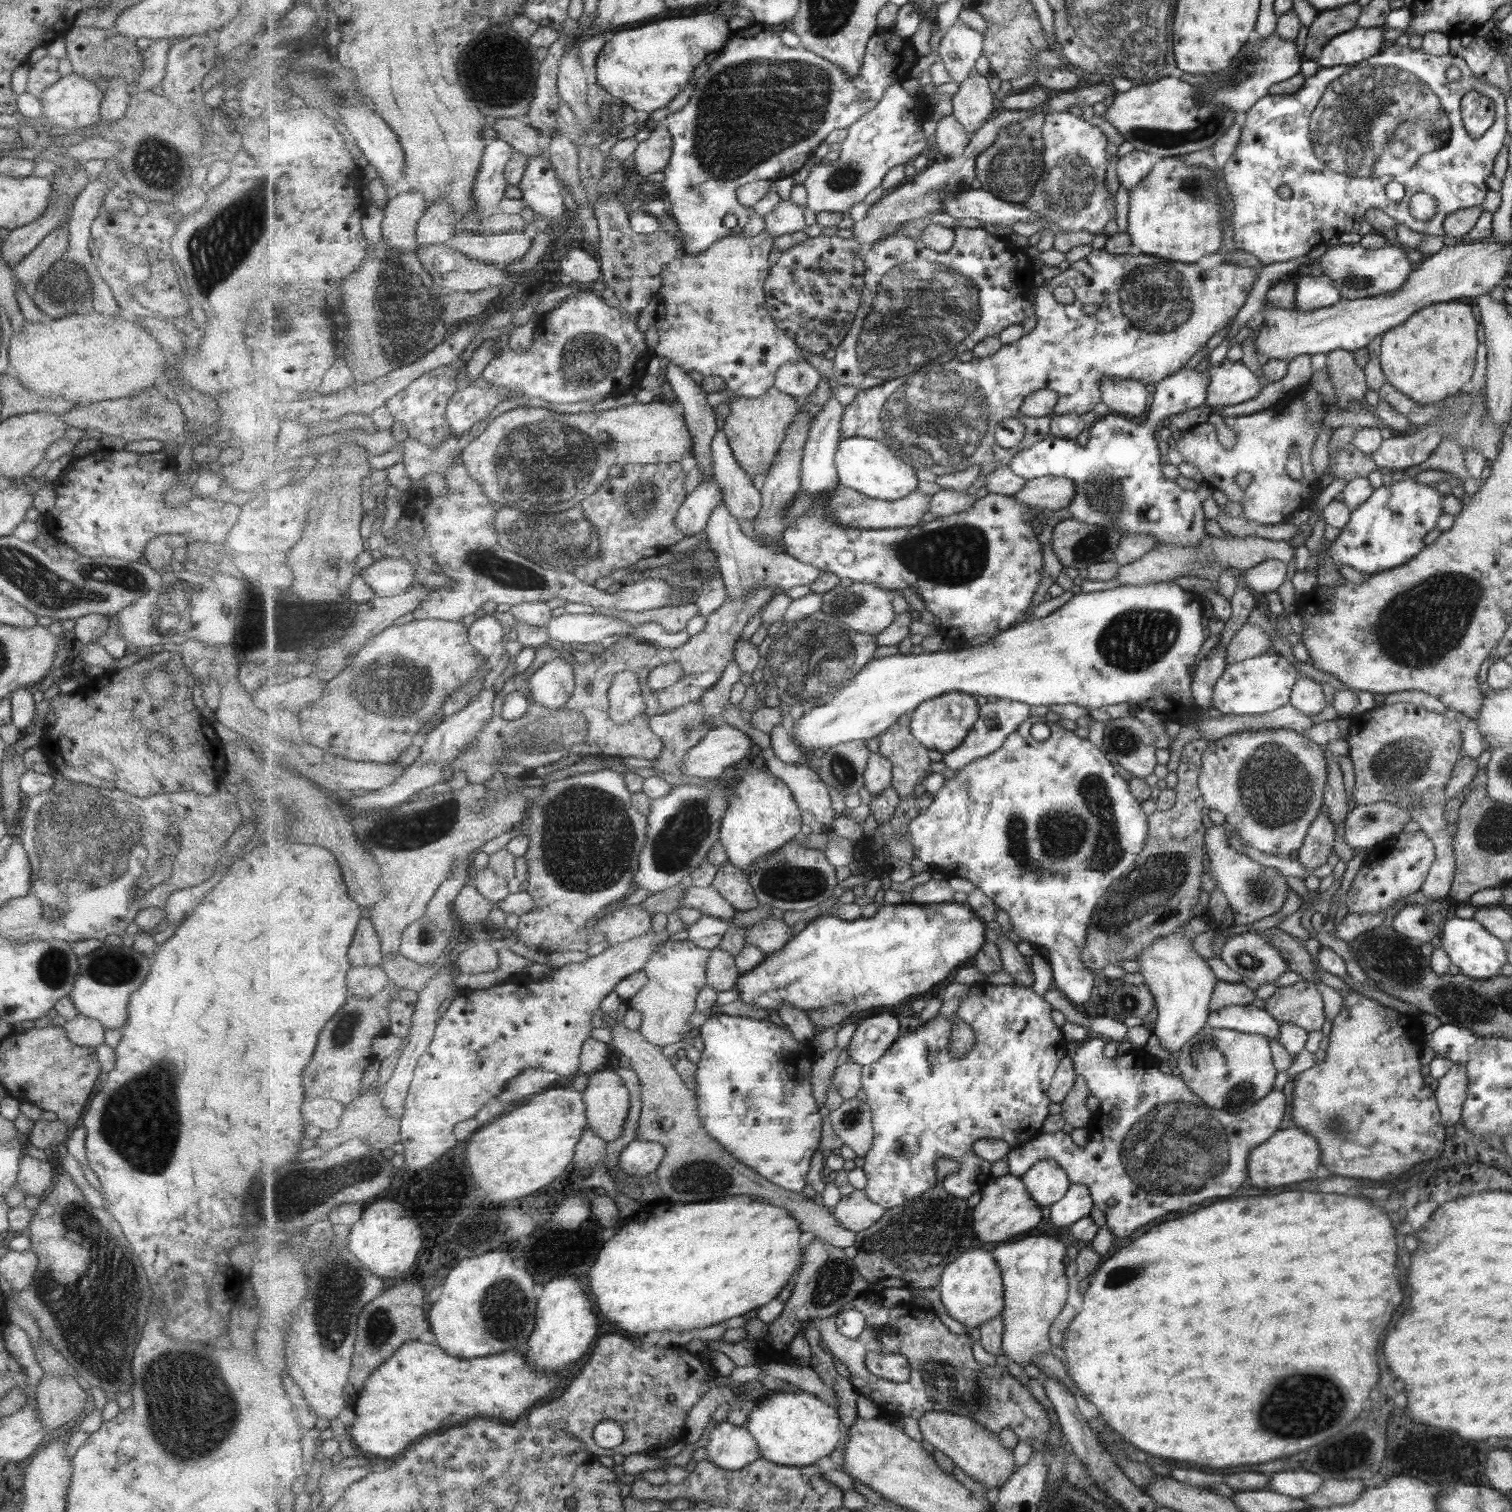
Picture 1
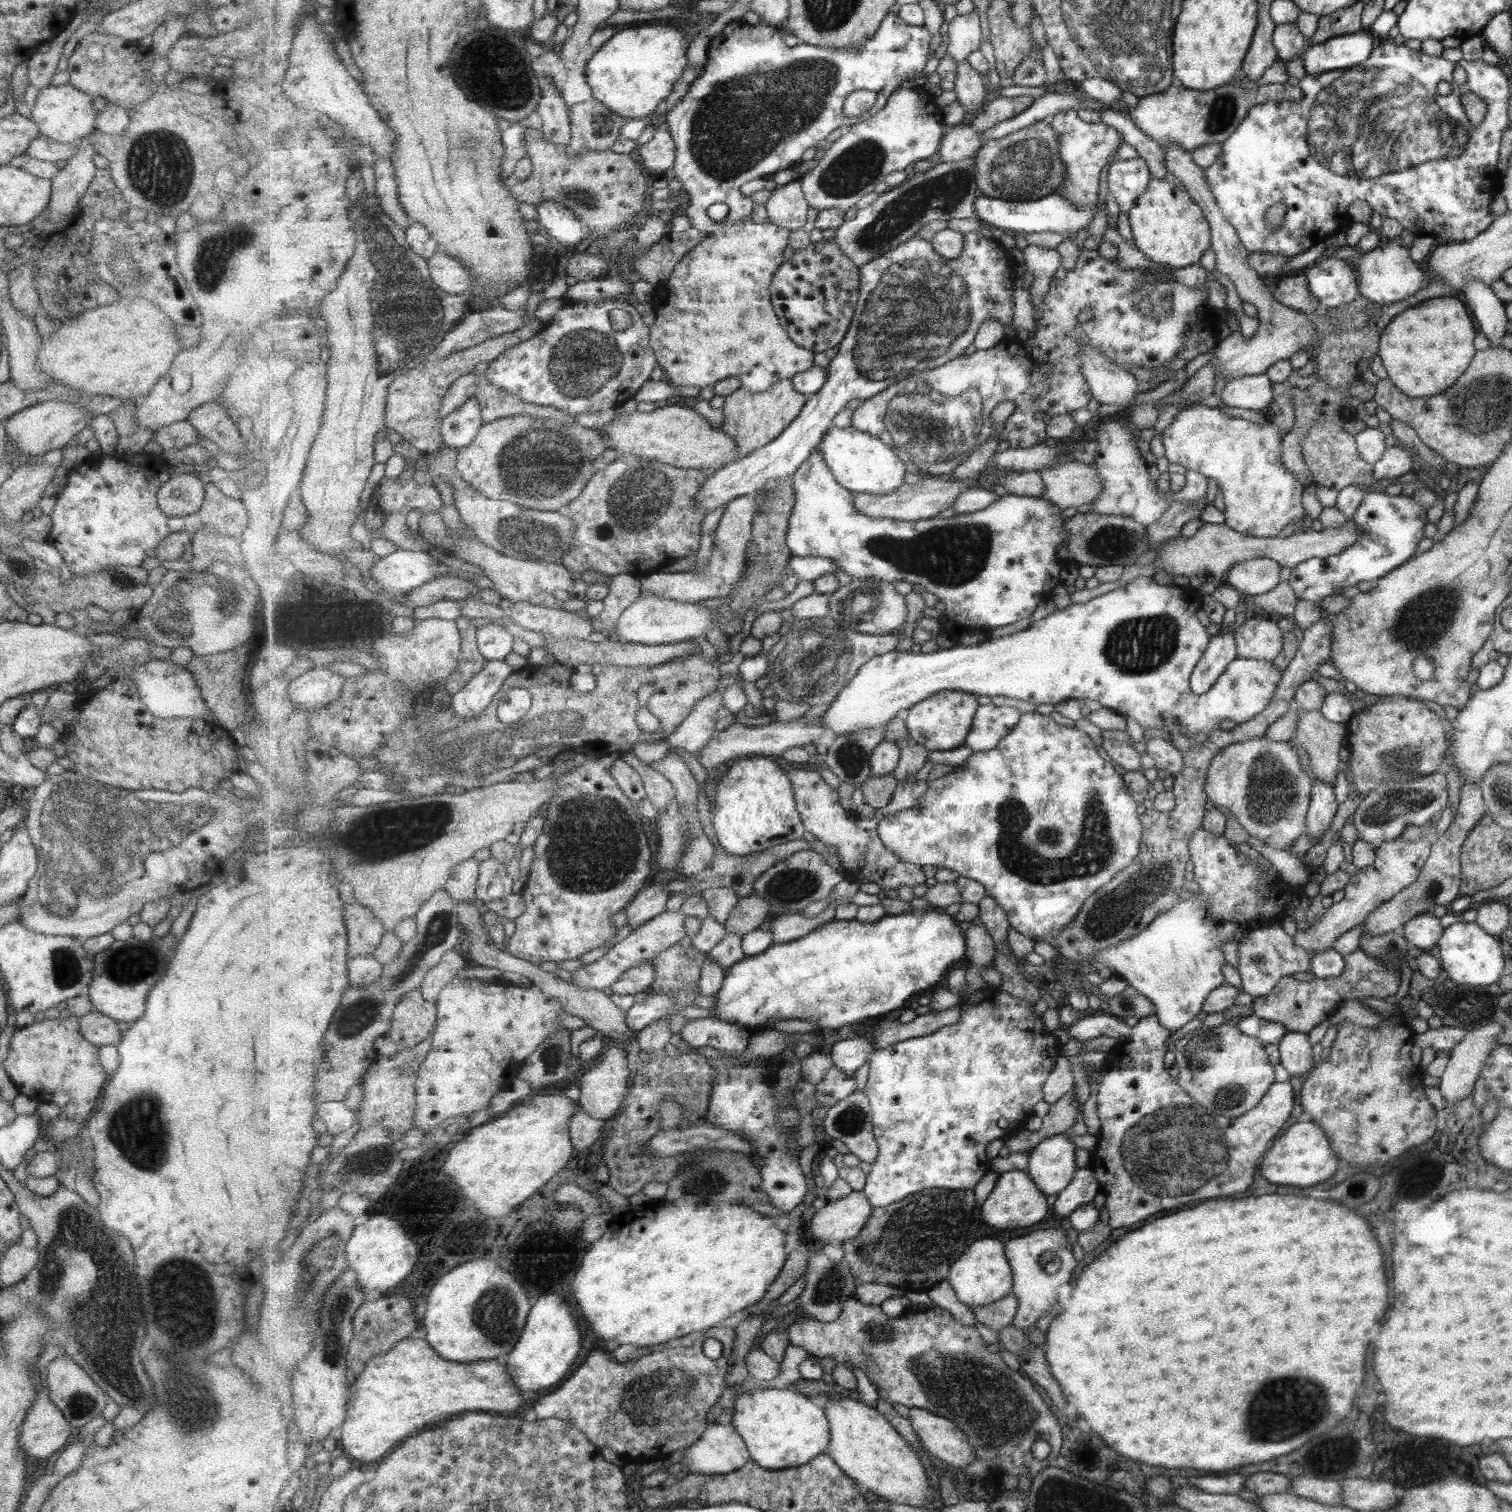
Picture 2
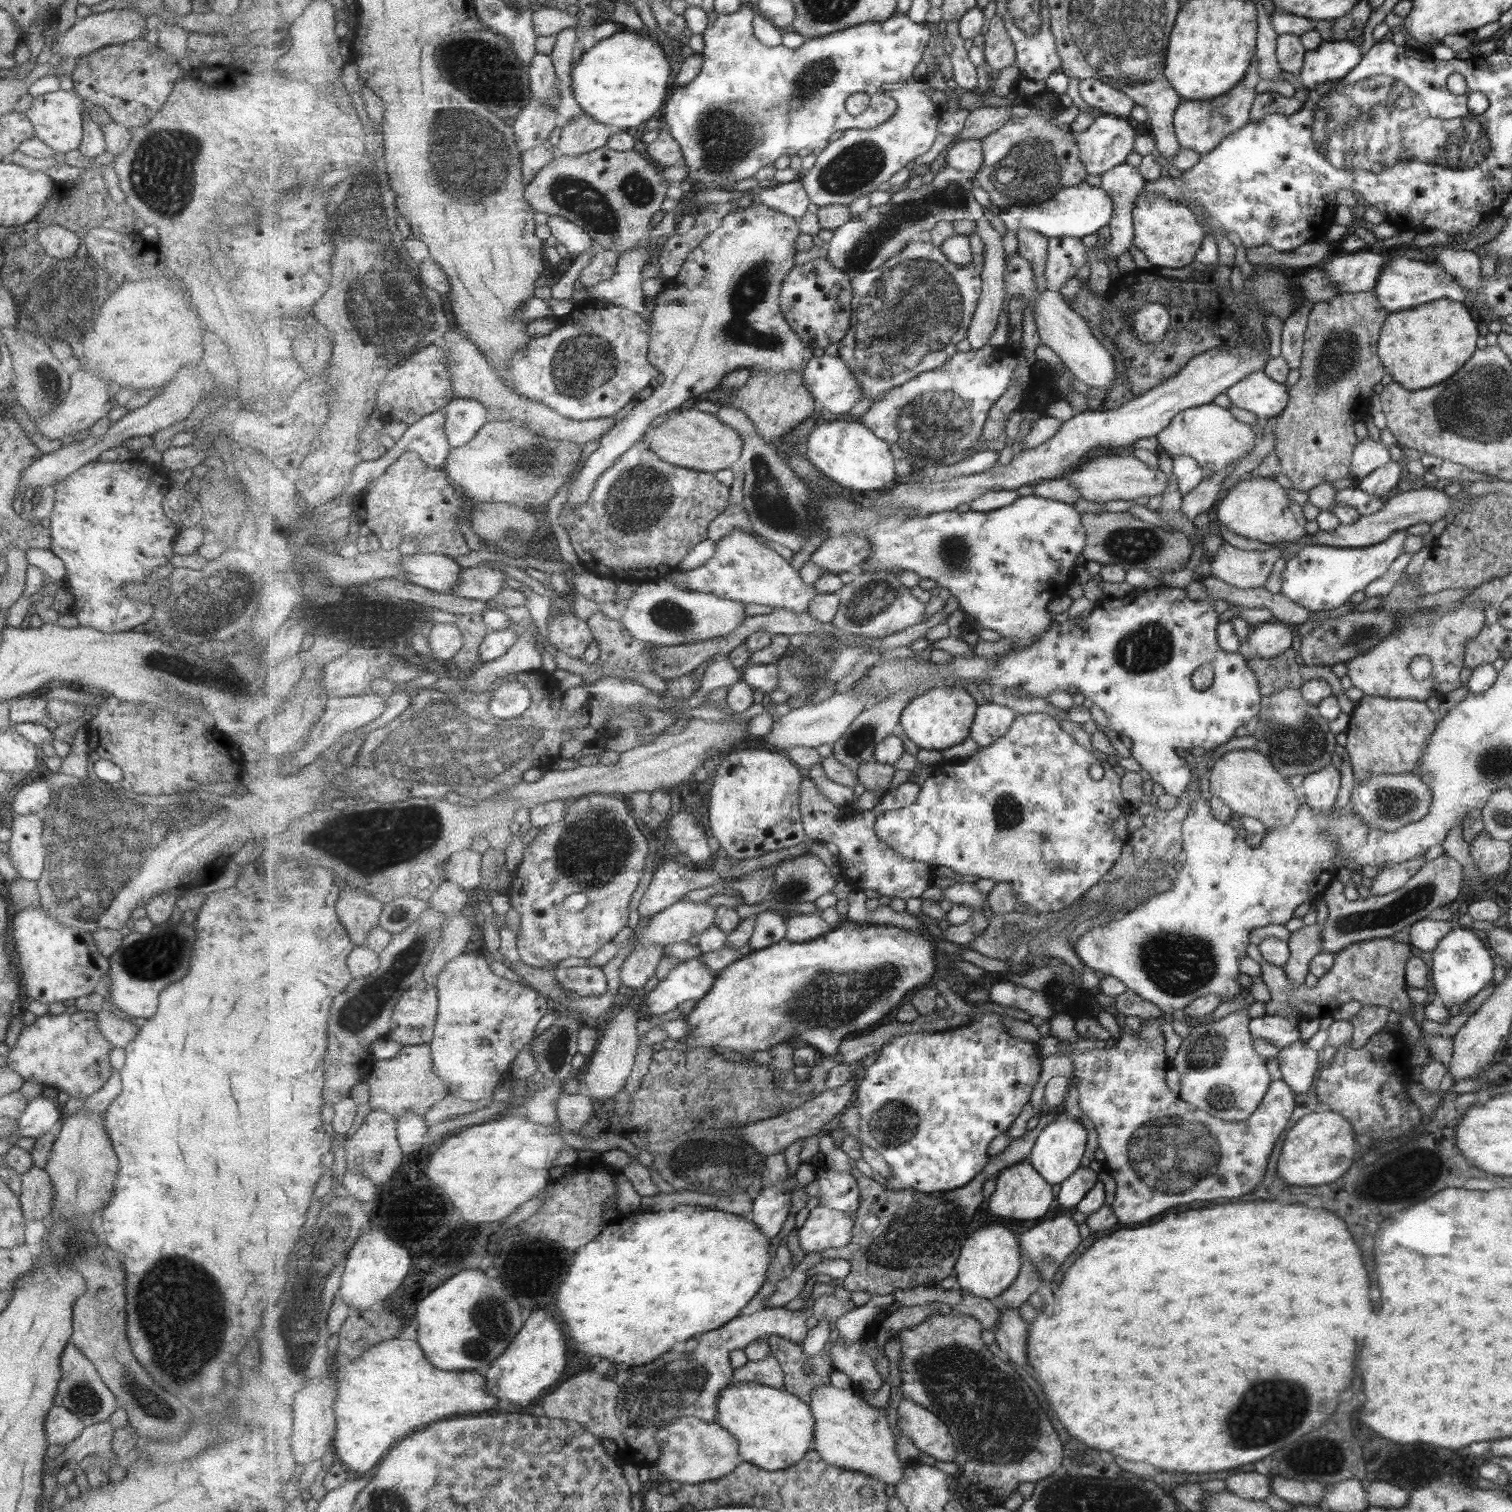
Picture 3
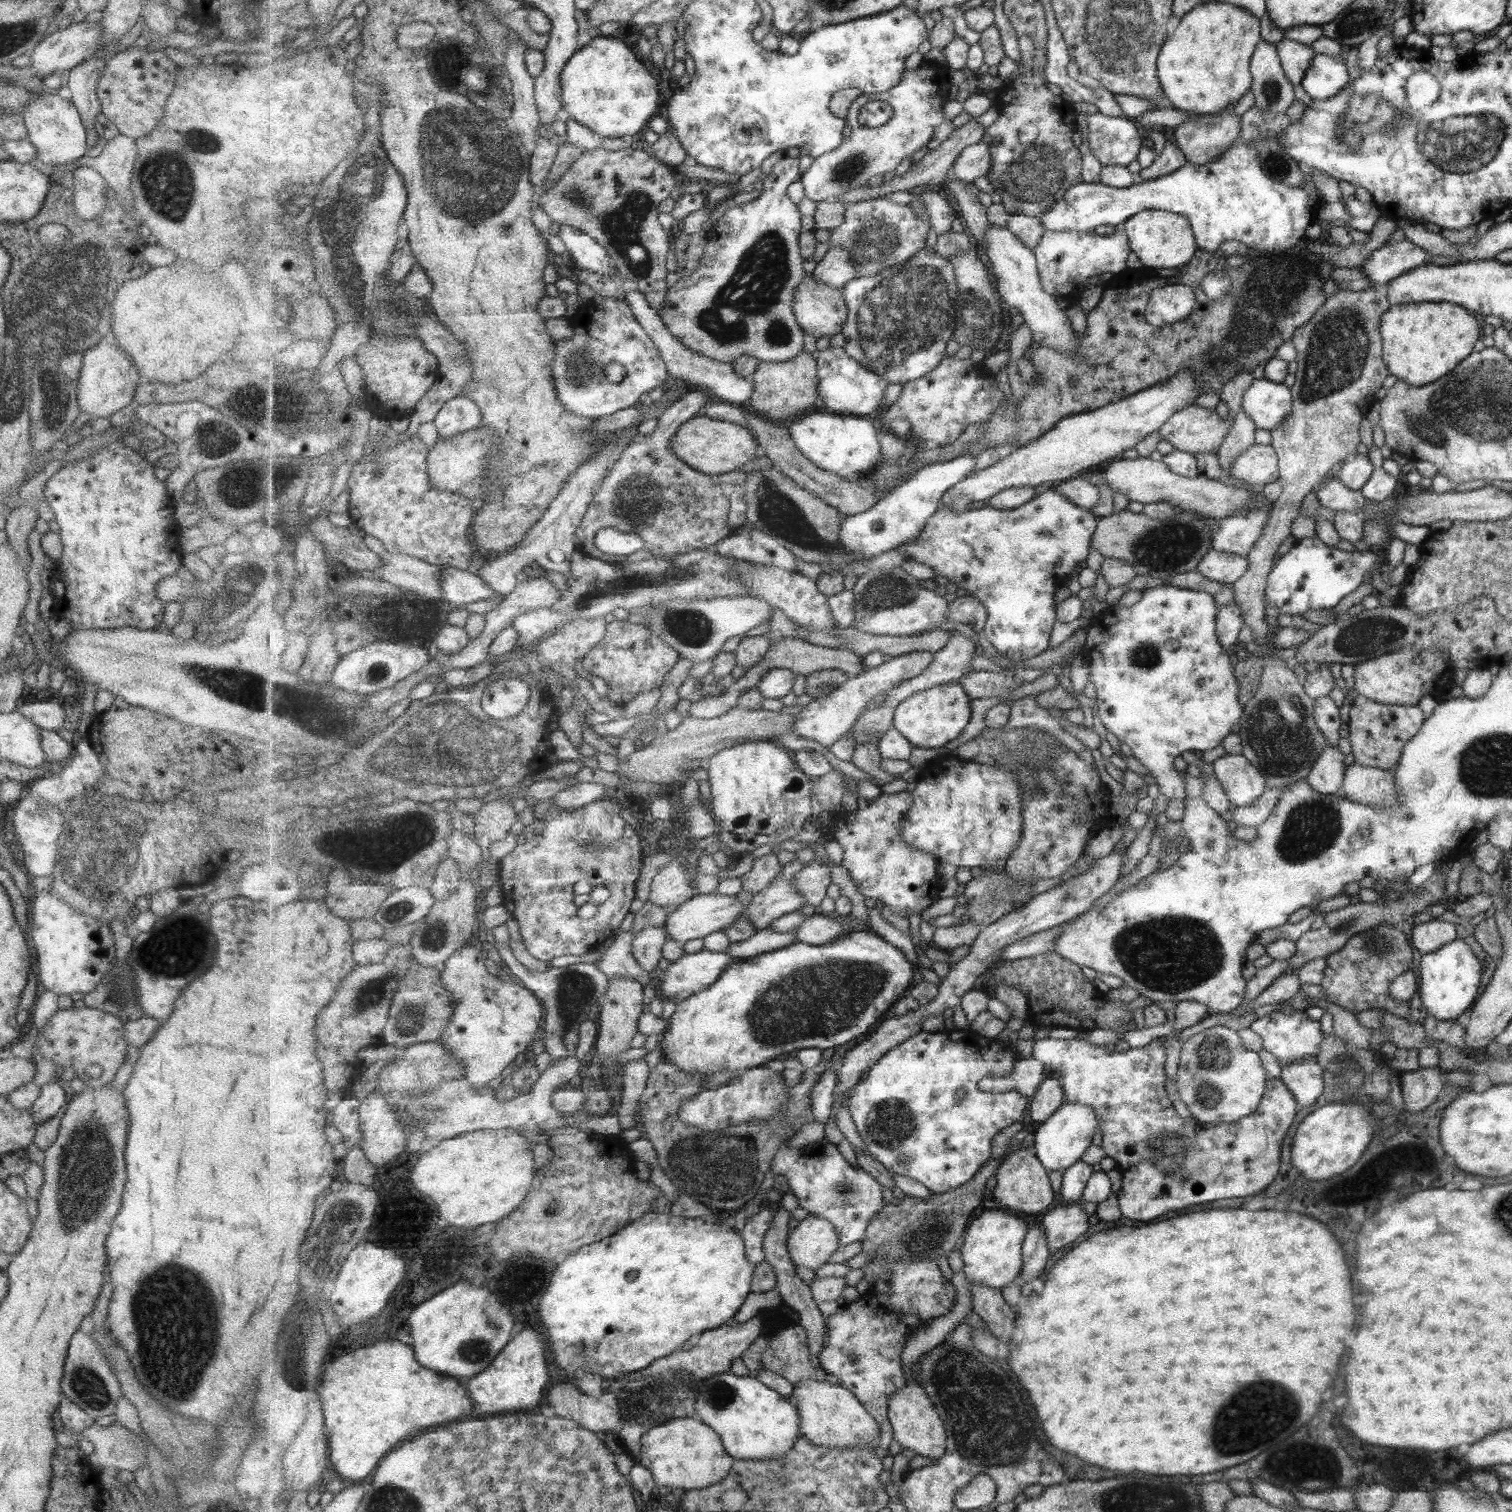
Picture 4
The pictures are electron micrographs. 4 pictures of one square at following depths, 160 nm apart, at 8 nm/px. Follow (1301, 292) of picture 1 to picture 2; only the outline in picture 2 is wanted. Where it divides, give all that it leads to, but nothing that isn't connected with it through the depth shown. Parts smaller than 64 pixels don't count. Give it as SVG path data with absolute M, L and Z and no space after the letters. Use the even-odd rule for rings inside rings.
M1343 253L1319 259L1304 275L1309 292L1322 308L1349 304L1358 295L1355 266L1347 263Z

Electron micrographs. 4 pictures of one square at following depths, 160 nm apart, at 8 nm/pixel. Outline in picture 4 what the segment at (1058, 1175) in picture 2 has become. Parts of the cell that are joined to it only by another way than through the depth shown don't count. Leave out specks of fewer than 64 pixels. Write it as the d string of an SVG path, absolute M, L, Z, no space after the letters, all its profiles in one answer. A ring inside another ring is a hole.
M1066 1102L1049 1120L1035 1131L1035 1152L1047 1170L1066 1171L1073 1163L1080 1161L1085 1148L1091 1144L1091 1136L1099 1119L1091 1107Z

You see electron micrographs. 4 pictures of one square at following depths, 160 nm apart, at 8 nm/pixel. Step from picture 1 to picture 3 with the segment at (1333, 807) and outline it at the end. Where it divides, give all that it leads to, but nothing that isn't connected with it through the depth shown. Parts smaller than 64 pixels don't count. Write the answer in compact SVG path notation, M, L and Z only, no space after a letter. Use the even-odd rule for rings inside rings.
M1283 689L1263 697L1260 712L1245 724L1243 732L1255 737L1257 744L1253 750L1270 758L1286 779L1294 774L1304 777L1330 764L1336 745L1328 720L1318 713L1317 707L1305 702L1297 689Z

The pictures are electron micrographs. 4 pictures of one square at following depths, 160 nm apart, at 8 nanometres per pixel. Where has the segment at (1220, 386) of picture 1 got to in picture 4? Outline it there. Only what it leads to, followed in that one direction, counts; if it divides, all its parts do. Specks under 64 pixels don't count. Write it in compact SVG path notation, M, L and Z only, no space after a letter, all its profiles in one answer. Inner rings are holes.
M1256 378L1243 390L1241 409L1256 428L1270 431L1292 412L1292 393L1283 383Z

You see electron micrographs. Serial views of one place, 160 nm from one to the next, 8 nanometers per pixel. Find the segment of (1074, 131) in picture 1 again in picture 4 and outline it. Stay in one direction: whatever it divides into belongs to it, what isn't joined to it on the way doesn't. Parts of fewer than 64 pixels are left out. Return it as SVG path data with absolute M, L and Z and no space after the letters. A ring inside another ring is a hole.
M1089 114L1086 123L1090 155L1102 167L1126 167L1146 142L1141 128L1125 117Z

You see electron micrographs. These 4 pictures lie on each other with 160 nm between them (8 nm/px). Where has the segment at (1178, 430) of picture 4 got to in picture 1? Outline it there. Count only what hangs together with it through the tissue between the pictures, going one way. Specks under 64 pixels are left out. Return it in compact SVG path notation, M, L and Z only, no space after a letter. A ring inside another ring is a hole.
M1307 384L1291 389L1274 405L1257 412L1236 417L1224 417L1224 423L1236 434L1235 444L1225 450L1216 441L1216 433L1211 424L1199 423L1187 429L1183 437L1175 438L1176 449L1187 464L1200 470L1203 482L1214 490L1221 490L1227 500L1239 502L1243 508L1243 518L1262 525L1286 523L1295 510L1311 505L1315 492L1315 480L1318 475L1311 466L1311 448L1317 438L1322 423L1312 423L1306 415L1306 404L1302 392ZM1291 446L1298 447L1302 462L1302 478L1293 480L1287 476L1284 464ZM1238 471L1249 472L1252 481L1241 490L1234 484L1234 475Z

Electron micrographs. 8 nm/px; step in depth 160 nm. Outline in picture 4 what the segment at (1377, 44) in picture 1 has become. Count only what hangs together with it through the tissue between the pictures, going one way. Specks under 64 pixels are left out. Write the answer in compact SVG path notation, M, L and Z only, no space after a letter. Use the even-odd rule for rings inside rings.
M1344 51L1339 58L1314 54L1299 86L1313 100L1327 100L1337 96L1348 85L1349 76L1343 60Z

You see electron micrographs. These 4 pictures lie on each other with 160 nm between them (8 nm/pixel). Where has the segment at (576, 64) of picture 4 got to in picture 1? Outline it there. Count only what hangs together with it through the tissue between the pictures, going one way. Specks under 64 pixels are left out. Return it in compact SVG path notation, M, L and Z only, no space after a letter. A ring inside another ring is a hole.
M717 12L669 18L635 30L619 31L597 60L597 83L607 94L625 100L642 115L667 109L677 94L687 90L705 58L724 48L730 33L729 21Z

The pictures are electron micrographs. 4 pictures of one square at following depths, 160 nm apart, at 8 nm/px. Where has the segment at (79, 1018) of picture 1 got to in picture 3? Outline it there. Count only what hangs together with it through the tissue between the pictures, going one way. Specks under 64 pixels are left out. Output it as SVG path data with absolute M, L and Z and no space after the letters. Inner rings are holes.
M106 1007L96 1013L95 1027L101 1037L114 1048L125 1048L137 1036L138 1022L130 1018L120 1018L111 1013Z

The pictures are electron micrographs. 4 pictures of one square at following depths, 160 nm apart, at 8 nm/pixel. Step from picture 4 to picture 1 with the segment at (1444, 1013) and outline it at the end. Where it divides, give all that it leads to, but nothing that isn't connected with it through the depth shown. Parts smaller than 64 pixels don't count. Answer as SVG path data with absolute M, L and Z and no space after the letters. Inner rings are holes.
M1452 917L1443 920L1438 927L1440 933L1441 948L1447 953L1450 963L1457 966L1462 975L1469 978L1491 978L1497 976L1501 964L1505 964L1505 948L1501 939L1497 940L1496 935L1489 934L1488 930L1481 926L1473 918Z

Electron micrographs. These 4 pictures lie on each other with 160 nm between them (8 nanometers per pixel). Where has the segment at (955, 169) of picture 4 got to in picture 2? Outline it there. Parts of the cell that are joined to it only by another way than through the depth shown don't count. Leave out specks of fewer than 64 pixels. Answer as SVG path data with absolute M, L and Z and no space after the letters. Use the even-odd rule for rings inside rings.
M964 122L948 128L940 148L940 161L955 164L977 154L984 146L982 134Z

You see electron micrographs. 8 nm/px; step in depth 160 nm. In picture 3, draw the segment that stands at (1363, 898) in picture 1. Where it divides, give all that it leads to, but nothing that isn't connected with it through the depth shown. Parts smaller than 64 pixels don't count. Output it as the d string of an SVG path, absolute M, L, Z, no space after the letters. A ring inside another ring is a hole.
M1425 855L1412 858L1399 864L1383 865L1377 874L1371 878L1371 885L1368 887L1370 896L1389 894L1400 889L1425 862ZM1313 923L1290 932L1288 948L1290 955L1282 968L1290 987L1303 985L1303 978L1308 973L1309 961L1322 950L1321 931L1323 925Z

